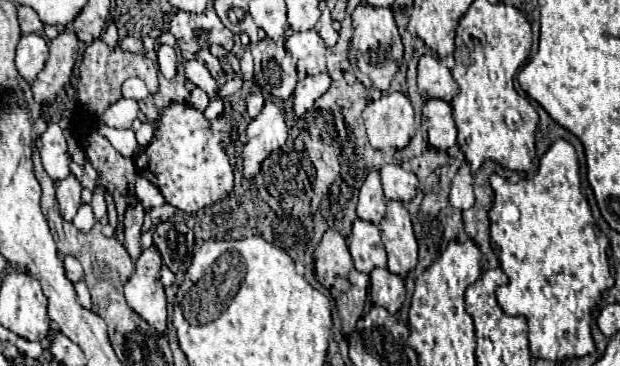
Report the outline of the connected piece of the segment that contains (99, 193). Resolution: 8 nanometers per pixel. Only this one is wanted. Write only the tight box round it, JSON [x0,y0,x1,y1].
[92,187,106,221]

